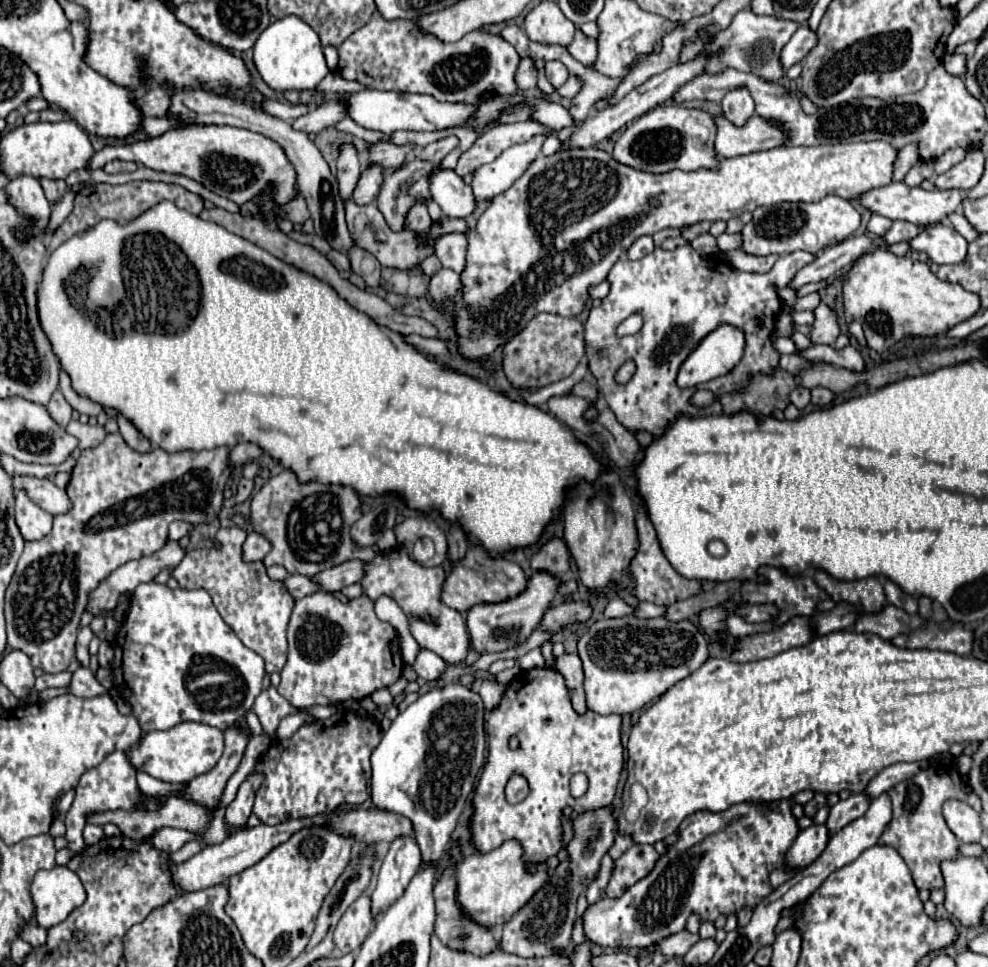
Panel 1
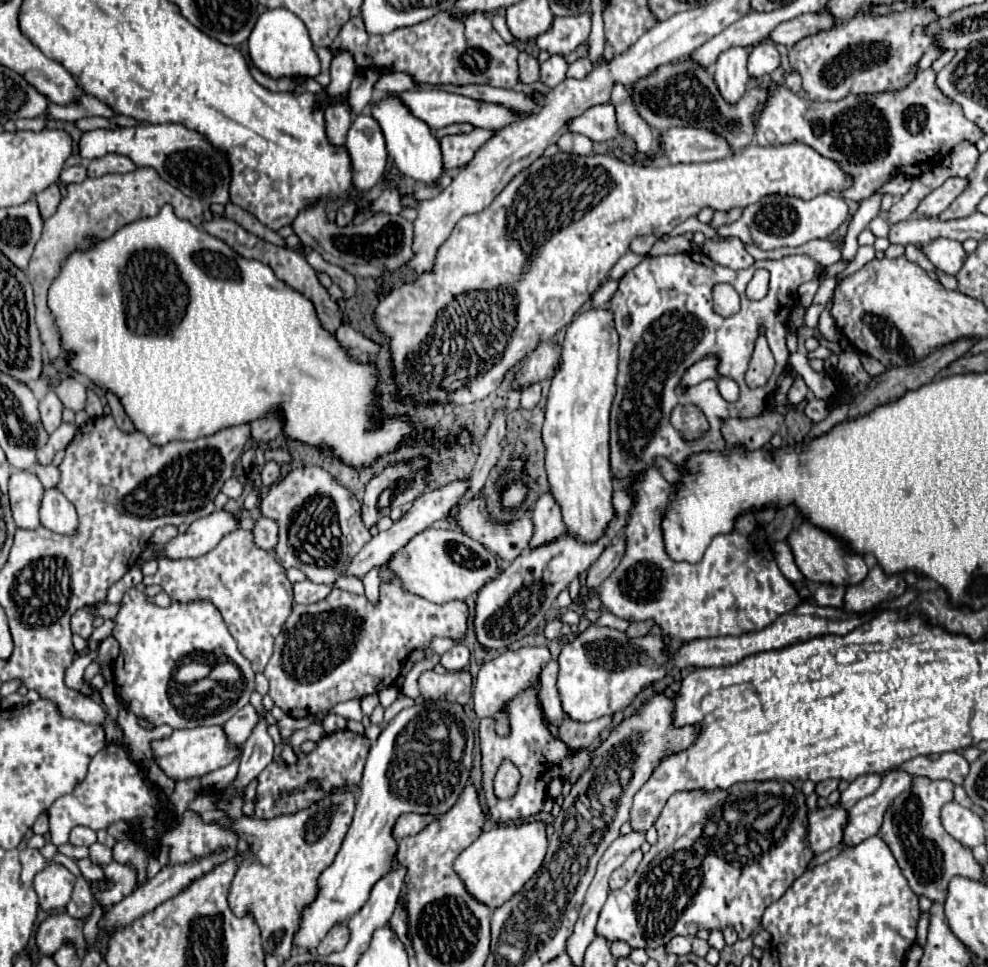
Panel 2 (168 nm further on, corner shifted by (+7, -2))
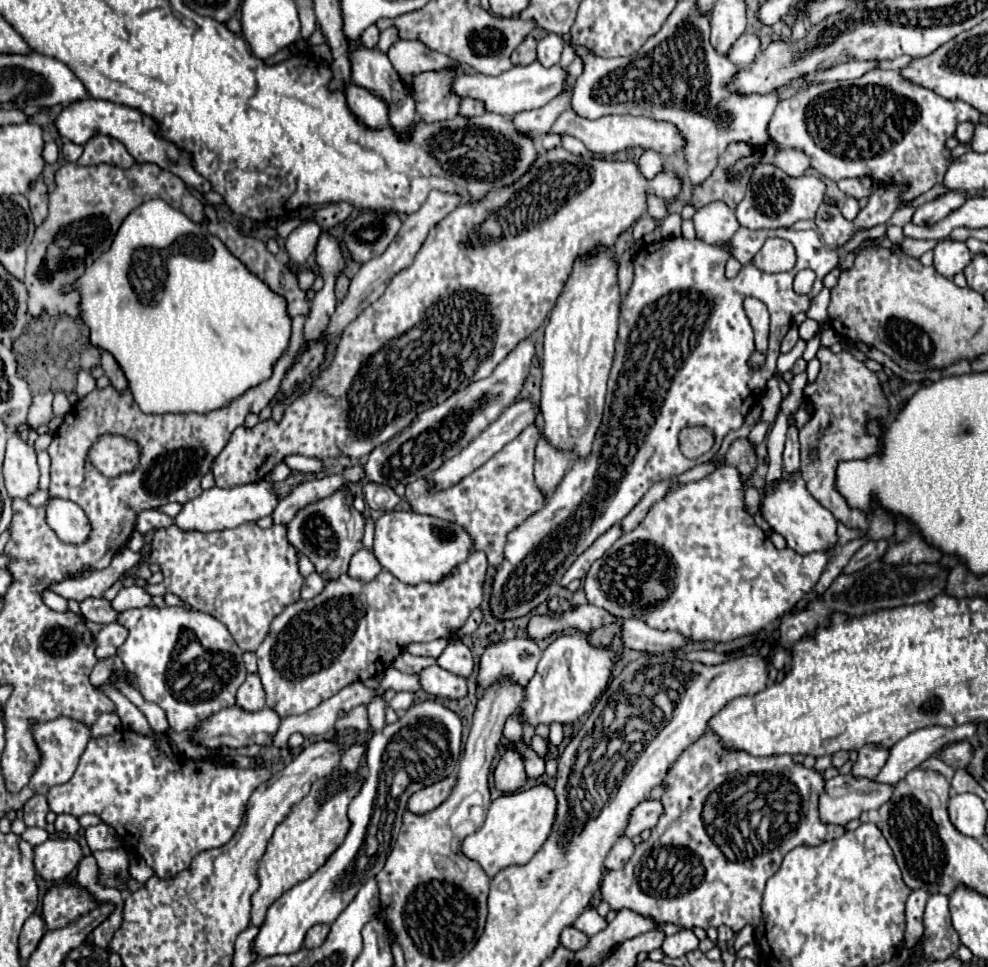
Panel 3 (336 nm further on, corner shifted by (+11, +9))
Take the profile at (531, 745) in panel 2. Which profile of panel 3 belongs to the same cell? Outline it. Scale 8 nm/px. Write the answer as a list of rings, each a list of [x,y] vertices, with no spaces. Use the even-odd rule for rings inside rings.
[[[506,748],[496,770],[494,770],[494,784],[496,790],[502,794],[518,792],[528,782],[526,770],[524,770],[524,758],[516,748]]]

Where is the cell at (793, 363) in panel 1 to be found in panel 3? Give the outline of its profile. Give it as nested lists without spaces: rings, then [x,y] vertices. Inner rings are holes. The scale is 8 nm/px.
[[[820,348],[816,358],[820,360],[820,374],[812,386],[804,388],[804,398],[814,404],[814,414],[810,422],[800,430],[800,454],[802,454],[802,478],[808,492],[828,508],[838,522],[852,530],[866,530],[870,520],[860,510],[850,510],[844,498],[836,492],[834,472],[840,460],[858,460],[876,454],[880,444],[876,436],[864,432],[868,418],[888,418],[888,400],[880,392],[880,380],[870,372],[860,360],[856,360],[848,350],[832,354],[828,348]],[[810,448],[818,448],[818,460],[810,460]]]

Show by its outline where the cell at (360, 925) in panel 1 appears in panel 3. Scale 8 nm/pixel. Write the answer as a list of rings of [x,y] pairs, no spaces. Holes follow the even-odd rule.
[[[316,924],[316,926],[312,926],[308,930],[308,936],[304,940],[304,946],[306,948],[318,948],[326,940],[328,932],[330,932],[330,926],[328,924]]]

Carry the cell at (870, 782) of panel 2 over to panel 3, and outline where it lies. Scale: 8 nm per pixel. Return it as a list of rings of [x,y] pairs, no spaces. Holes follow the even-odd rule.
[[[860,748],[860,752],[856,754],[856,762],[852,766],[852,776],[854,778],[874,778],[880,768],[886,764],[888,752],[880,750],[880,748]]]

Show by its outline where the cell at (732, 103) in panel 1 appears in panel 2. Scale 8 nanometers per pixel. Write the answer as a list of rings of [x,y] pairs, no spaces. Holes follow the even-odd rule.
[[[730,47],[728,51],[722,51],[714,63],[716,85],[728,103],[736,103],[748,87],[750,75],[746,71],[746,59],[746,47]]]

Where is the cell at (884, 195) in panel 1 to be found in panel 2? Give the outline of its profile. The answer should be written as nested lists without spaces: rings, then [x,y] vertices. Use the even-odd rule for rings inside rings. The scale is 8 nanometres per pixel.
[[[948,179],[944,181],[944,185],[940,185],[936,191],[932,191],[928,197],[922,199],[920,207],[916,209],[916,213],[920,215],[940,215],[968,185],[968,179]]]

